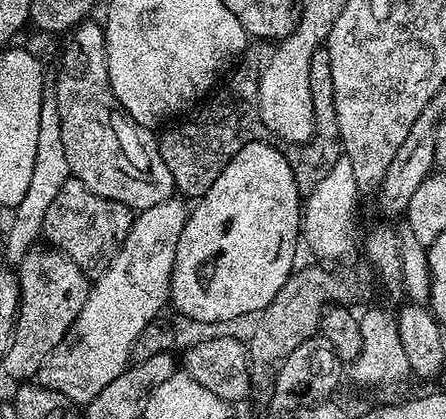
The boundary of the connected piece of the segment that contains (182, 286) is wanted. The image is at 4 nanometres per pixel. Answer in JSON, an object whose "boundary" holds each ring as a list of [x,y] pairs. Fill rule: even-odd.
{"boundary":[[[259,139],[240,147],[240,151],[236,151],[236,155],[232,155],[232,159],[226,164],[224,171],[214,174],[212,187],[208,187],[208,191],[203,197],[197,198],[193,202],[184,223],[184,231],[180,231],[180,243],[176,243],[176,259],[170,272],[168,301],[172,307],[174,305],[175,312],[179,316],[202,320],[206,324],[212,323],[214,320],[231,319],[234,315],[247,314],[248,311],[266,308],[272,303],[272,299],[276,298],[276,293],[280,291],[291,273],[295,271],[294,256],[298,253],[298,245],[300,249],[300,226],[304,216],[304,201],[296,187],[296,179],[292,175],[292,167],[288,163],[285,152],[277,144],[274,146],[269,143],[274,144],[269,140]]]}

